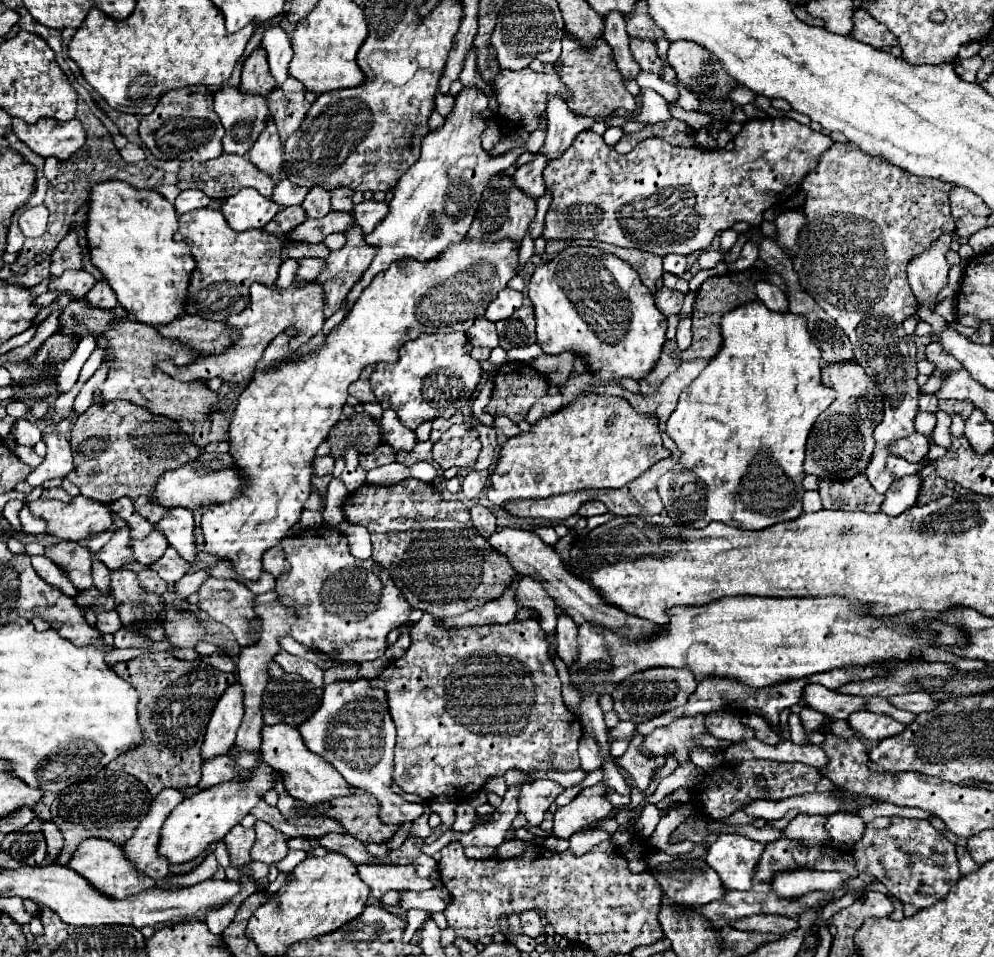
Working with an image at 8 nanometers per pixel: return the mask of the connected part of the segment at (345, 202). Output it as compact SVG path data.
M336 187L332 191L332 209L334 211L352 211L352 207L354 207L352 195L354 195L352 189L348 189L348 187Z

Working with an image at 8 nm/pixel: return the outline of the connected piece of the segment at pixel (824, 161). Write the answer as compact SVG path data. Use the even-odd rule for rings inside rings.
M834 143L818 163L818 169L804 177L802 189L806 193L804 213L808 223L800 233L800 253L794 259L794 269L800 275L800 283L804 289L816 299L816 303L846 331L850 343L854 347L856 361L864 367L864 371L876 379L876 387L880 387L884 395L884 417L874 429L876 449L866 469L866 477L870 485L878 493L886 493L890 483L902 479L904 475L913 475L920 471L920 465L908 463L888 451L888 443L898 437L908 437L915 429L928 440L936 426L936 415L918 411L918 371L916 371L916 345L904 333L902 321L916 313L916 299L912 299L912 291L908 287L906 265L912 257L916 257L928 243L942 233L954 231L954 219L950 215L948 193L954 185L944 183L940 179L930 177L914 177L912 173L896 167L892 163L884 163L884 159L876 159L854 147L854 143Z

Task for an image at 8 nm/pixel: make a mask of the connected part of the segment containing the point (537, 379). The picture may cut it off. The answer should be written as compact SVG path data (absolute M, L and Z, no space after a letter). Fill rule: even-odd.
M504 363L498 367L494 377L494 391L486 413L506 415L510 421L520 423L526 419L528 409L548 393L550 379L548 375L538 373L528 363Z

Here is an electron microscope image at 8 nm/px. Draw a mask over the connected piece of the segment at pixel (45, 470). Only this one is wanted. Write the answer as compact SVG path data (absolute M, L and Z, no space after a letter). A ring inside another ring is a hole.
M48 433L44 435L44 441L48 447L48 453L44 461L36 469L32 469L32 473L26 479L32 487L40 487L46 479L54 479L54 477L62 479L74 469L74 459L72 459L72 449L68 439Z

